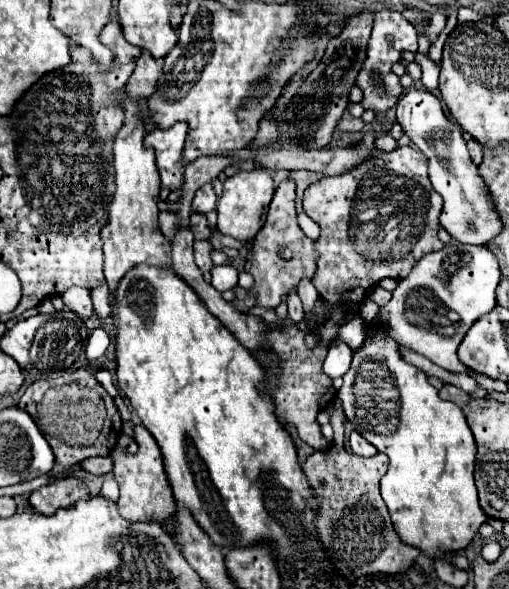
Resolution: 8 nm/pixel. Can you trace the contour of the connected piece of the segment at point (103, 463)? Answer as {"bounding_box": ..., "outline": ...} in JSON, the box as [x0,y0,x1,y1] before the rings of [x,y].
{"bounding_box":[82,456,112,474],"outline":[[[94,456],[82,462],[82,468],[92,474],[108,474],[112,470],[112,460],[108,456]]]}

